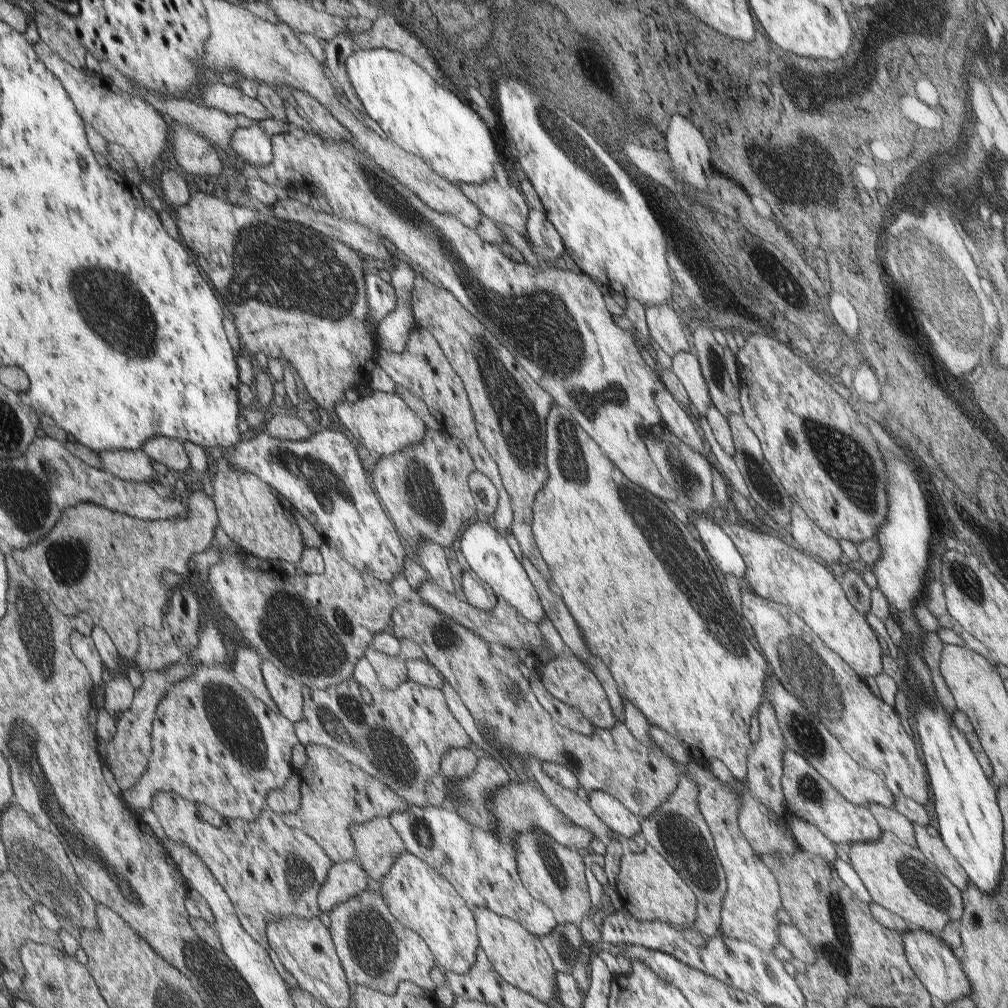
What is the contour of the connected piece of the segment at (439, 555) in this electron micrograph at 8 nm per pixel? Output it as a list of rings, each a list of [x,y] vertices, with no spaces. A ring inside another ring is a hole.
[[[420,540],[416,548],[420,558],[417,559],[419,564],[426,570],[430,580],[440,588],[450,593],[456,592],[454,589],[454,580],[448,566],[444,547],[432,542],[432,540]]]

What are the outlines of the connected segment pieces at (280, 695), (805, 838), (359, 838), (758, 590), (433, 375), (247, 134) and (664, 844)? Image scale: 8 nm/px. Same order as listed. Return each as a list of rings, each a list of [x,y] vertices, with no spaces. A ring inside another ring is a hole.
[[[270,659],[264,660],[263,671],[268,690],[272,698],[276,700],[282,714],[294,722],[302,720],[306,716],[305,708],[307,707],[304,703],[304,694],[302,694],[302,682],[282,672]]]
[[[787,814],[786,822],[793,838],[799,841],[801,848],[834,863],[837,858],[836,844],[826,838],[816,826],[794,814]]]
[[[378,817],[368,823],[362,823],[352,828],[352,836],[356,840],[358,848],[358,862],[362,870],[368,874],[368,878],[382,880],[392,870],[398,857],[405,851],[403,837],[394,828],[392,818]]]
[[[731,515],[721,528],[740,552],[747,569],[745,578],[753,592],[796,613],[862,679],[879,676],[882,673],[882,648],[878,644],[877,635],[862,618],[862,613],[850,604],[832,572],[800,548],[792,548],[786,542],[780,542],[778,536],[772,538],[766,532],[750,530],[735,521],[737,518]]]
[[[414,326],[408,337],[406,350],[401,353],[390,353],[384,355],[384,360],[380,367],[394,380],[397,388],[401,391],[412,392],[414,396],[421,398],[428,410],[442,424],[445,431],[460,442],[466,444],[470,456],[474,459],[476,470],[480,470],[496,484],[498,488],[498,505],[495,514],[491,517],[491,524],[496,530],[505,536],[506,531],[514,522],[514,512],[512,510],[510,498],[502,486],[501,476],[498,476],[498,466],[491,454],[486,450],[484,444],[477,434],[474,420],[474,413],[461,378],[454,372],[454,368],[448,362],[446,355],[440,348],[439,342],[425,328]]]
[[[255,121],[250,127],[240,127],[233,139],[236,152],[246,157],[249,164],[255,165],[257,169],[271,163],[272,142],[270,134],[258,123]]]
[[[679,773],[678,790],[643,823],[643,836],[686,882],[697,899],[694,928],[707,938],[721,931],[721,903],[725,896],[725,873],[720,865],[713,837],[703,818],[699,789],[689,773]]]

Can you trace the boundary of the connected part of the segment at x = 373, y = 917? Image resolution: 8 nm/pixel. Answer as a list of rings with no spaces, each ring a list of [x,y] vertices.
[[[364,890],[360,896],[334,906],[334,912],[327,914],[331,921],[330,932],[350,980],[352,994],[355,986],[360,986],[394,996],[404,982],[415,984],[428,993],[436,990],[431,970],[437,962],[430,946],[423,937],[404,928],[404,924],[396,920],[383,896]]]

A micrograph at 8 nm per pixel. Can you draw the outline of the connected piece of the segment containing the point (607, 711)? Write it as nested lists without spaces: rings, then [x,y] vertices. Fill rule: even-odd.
[[[564,652],[562,655],[549,660],[548,663],[542,663],[542,665],[540,676],[542,676],[543,685],[554,698],[582,712],[597,729],[615,726],[618,720],[613,716],[599,678],[590,671],[590,668],[587,668],[586,664],[582,664],[576,656],[569,656]]]

